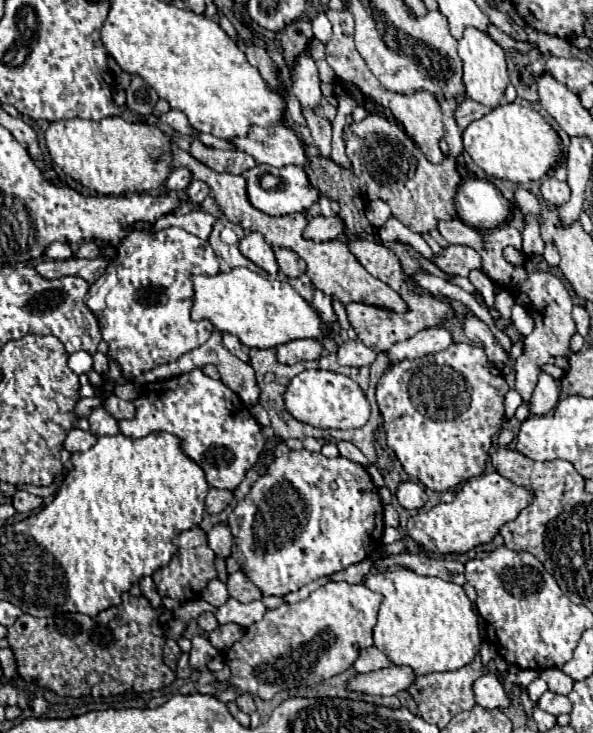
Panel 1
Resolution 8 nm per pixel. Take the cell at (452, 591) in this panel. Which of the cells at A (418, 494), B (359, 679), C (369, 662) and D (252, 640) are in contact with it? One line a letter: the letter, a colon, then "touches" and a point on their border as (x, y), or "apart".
A: apart
B: touches (407, 666)
C: touches (383, 653)
D: touches (378, 608)

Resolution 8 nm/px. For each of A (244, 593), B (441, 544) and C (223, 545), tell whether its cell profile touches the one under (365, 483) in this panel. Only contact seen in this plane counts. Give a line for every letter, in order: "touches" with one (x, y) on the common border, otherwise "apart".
A: touches (251, 582)
B: apart
C: touches (232, 537)

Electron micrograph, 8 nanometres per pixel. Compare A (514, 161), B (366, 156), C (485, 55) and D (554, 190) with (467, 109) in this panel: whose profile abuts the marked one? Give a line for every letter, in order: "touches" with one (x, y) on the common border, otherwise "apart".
A: touches (477, 118)
B: touches (454, 118)
C: touches (479, 102)
D: apart

